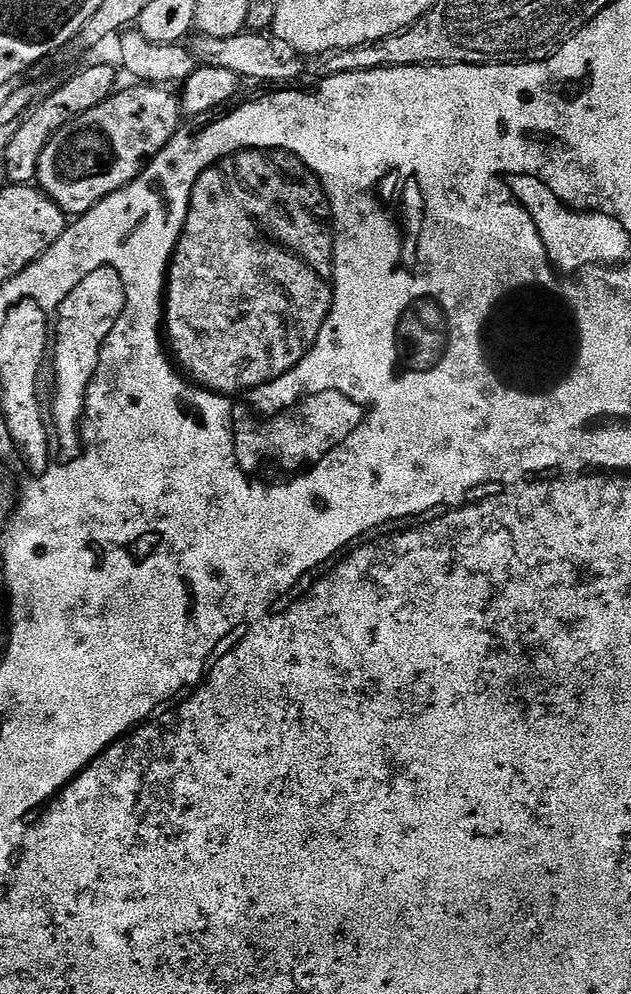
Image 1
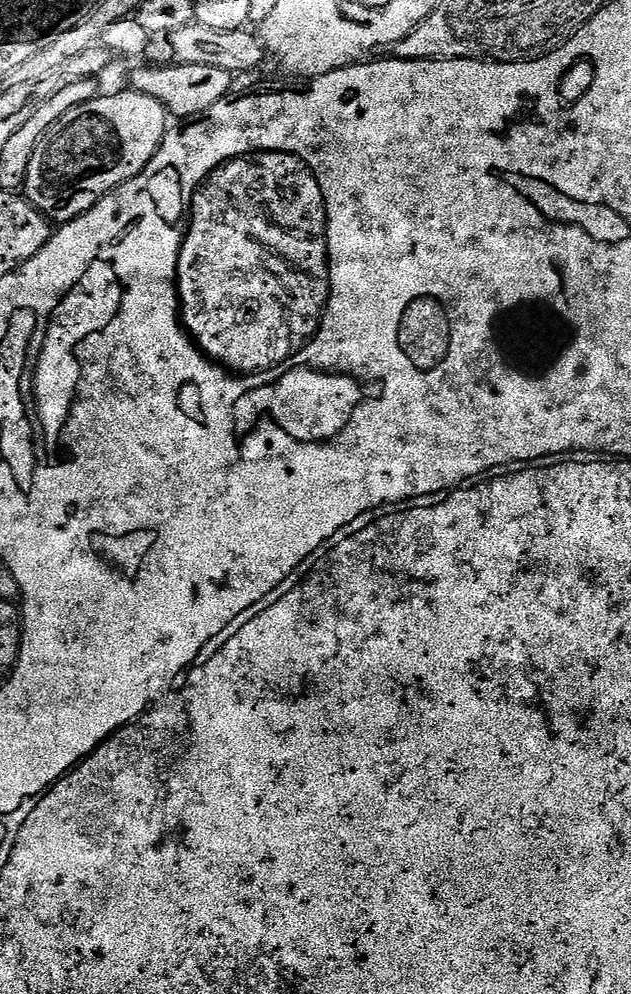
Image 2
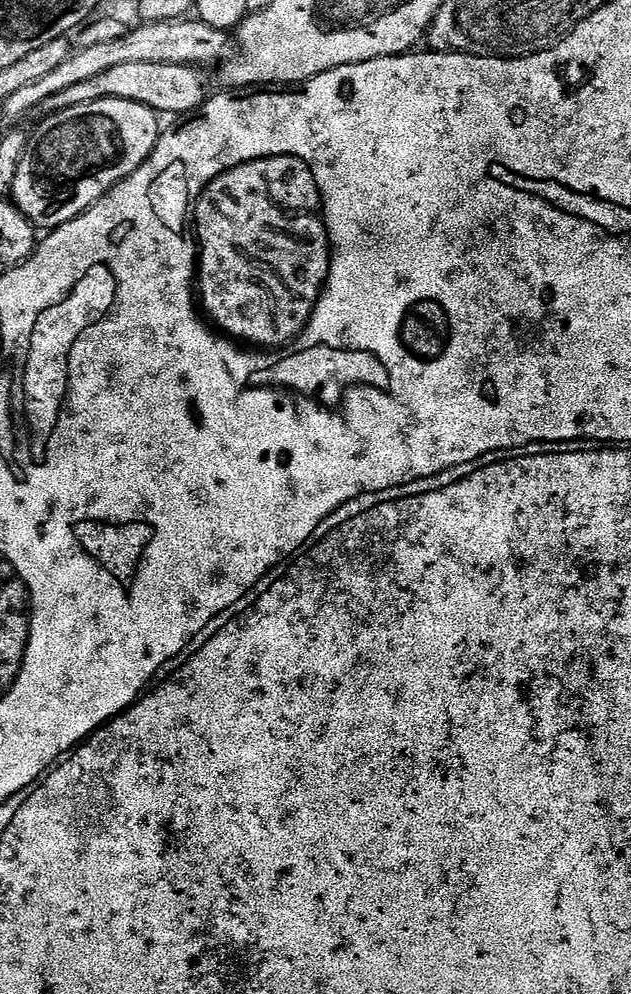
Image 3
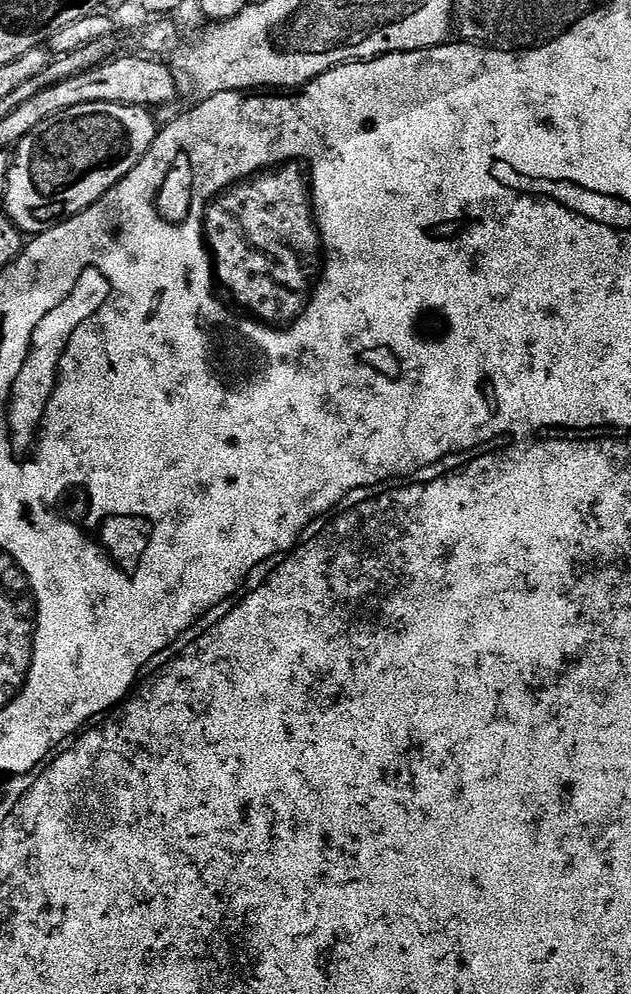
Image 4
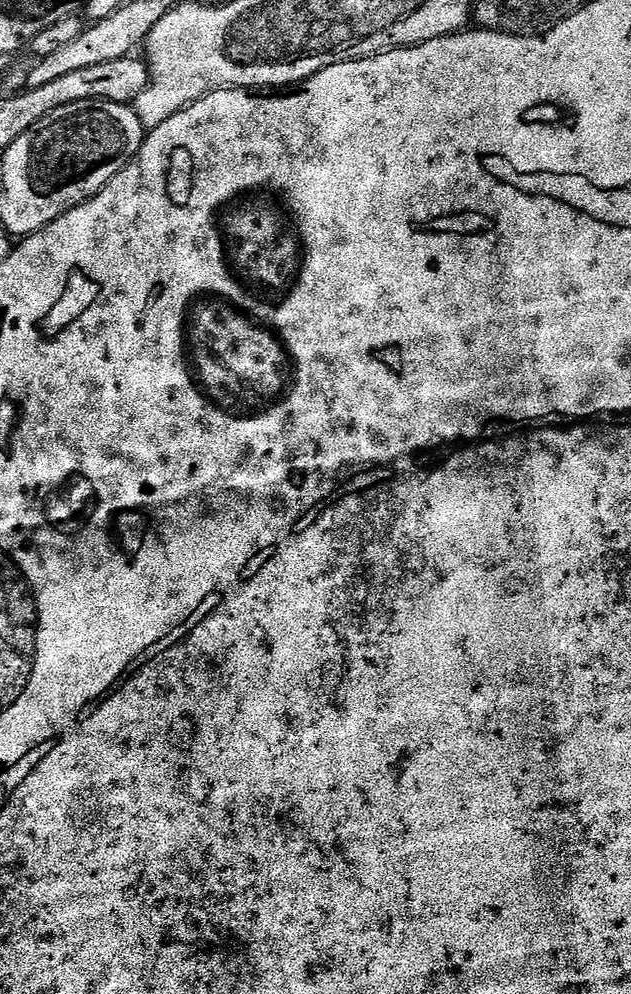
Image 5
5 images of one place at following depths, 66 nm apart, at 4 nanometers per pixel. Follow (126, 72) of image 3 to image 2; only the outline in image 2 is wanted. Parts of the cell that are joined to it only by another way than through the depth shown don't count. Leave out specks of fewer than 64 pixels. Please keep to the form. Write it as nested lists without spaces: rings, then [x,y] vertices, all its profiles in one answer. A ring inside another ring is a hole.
[[[169,63],[169,68],[140,68],[144,66],[136,66],[132,72],[131,91],[141,92],[150,98],[158,98],[158,102],[162,102],[162,106],[168,112],[169,117],[175,118],[177,121],[188,122],[193,118],[199,118],[207,114],[211,108],[215,108],[218,102],[222,102],[229,95],[228,92],[232,88],[233,73],[226,70],[218,70],[218,66],[190,66],[189,64]]]

